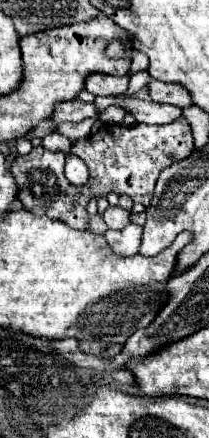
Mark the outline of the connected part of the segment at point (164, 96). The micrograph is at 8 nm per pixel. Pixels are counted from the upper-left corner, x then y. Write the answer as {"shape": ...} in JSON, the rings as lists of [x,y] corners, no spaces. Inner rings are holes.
{"shape":[[[150,80],[148,92],[150,92],[150,100],[158,102],[158,104],[172,104],[178,108],[192,106],[190,94],[182,88],[178,88],[178,84],[164,84],[160,80]]]}

